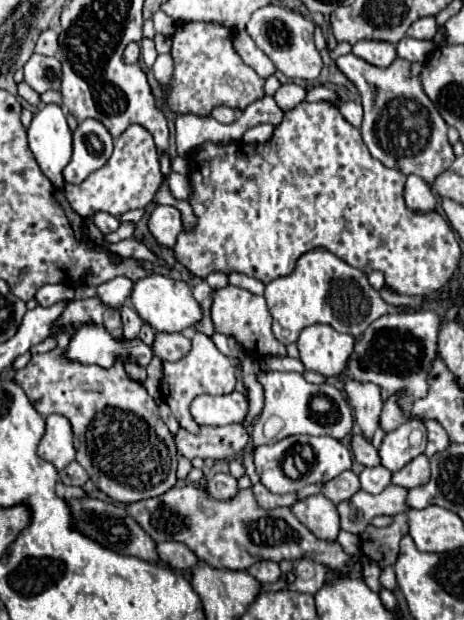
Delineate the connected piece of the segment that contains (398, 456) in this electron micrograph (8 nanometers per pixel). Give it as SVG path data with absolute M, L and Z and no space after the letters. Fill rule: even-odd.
M406 421L400 427L396 427L394 431L386 433L382 439L382 445L378 447L378 455L380 455L380 463L388 469L388 471L400 471L408 461L412 461L412 457L424 453L426 449L426 433L424 433L424 425L420 421ZM414 429L422 431L422 439L418 445L410 443L410 433Z

